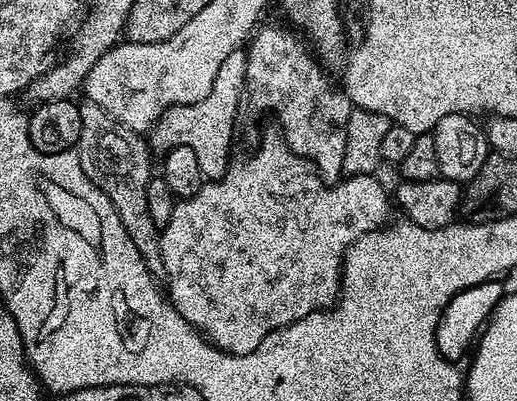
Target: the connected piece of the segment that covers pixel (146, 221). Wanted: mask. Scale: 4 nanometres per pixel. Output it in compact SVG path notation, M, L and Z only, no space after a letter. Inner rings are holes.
M89 101L78 103L80 109L80 141L77 145L80 157L80 169L112 201L112 209L120 217L120 225L124 225L124 233L132 237L132 245L136 245L136 253L142 255L148 273L156 281L165 280L166 270L162 260L162 237L159 227L148 214L148 181L152 178L150 171L150 151L141 134L128 125L124 125L116 117L112 117L100 105Z

